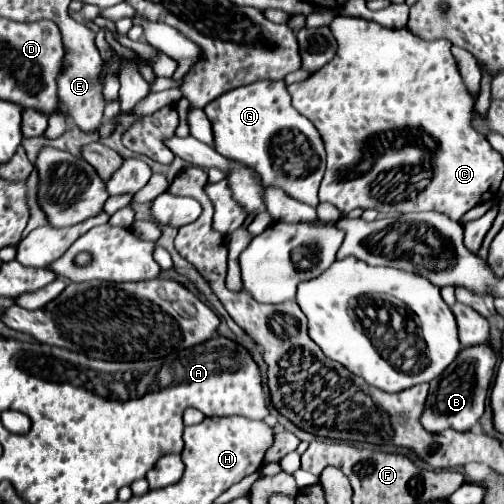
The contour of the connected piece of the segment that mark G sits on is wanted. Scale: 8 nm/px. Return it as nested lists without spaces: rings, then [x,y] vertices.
[[[256,81],[232,89],[204,107],[214,131],[214,147],[220,155],[252,167],[266,187],[282,189],[286,195],[310,207],[318,205],[318,185],[326,167],[326,153],[314,125],[292,105],[284,81]]]

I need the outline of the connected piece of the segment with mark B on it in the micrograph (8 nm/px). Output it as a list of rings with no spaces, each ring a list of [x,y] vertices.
[[[476,345],[472,349],[462,349],[460,357],[430,383],[430,393],[420,417],[422,427],[428,433],[442,433],[444,429],[454,429],[458,433],[472,431],[484,413],[484,401],[488,385],[494,375],[494,365],[498,357],[490,345]]]

